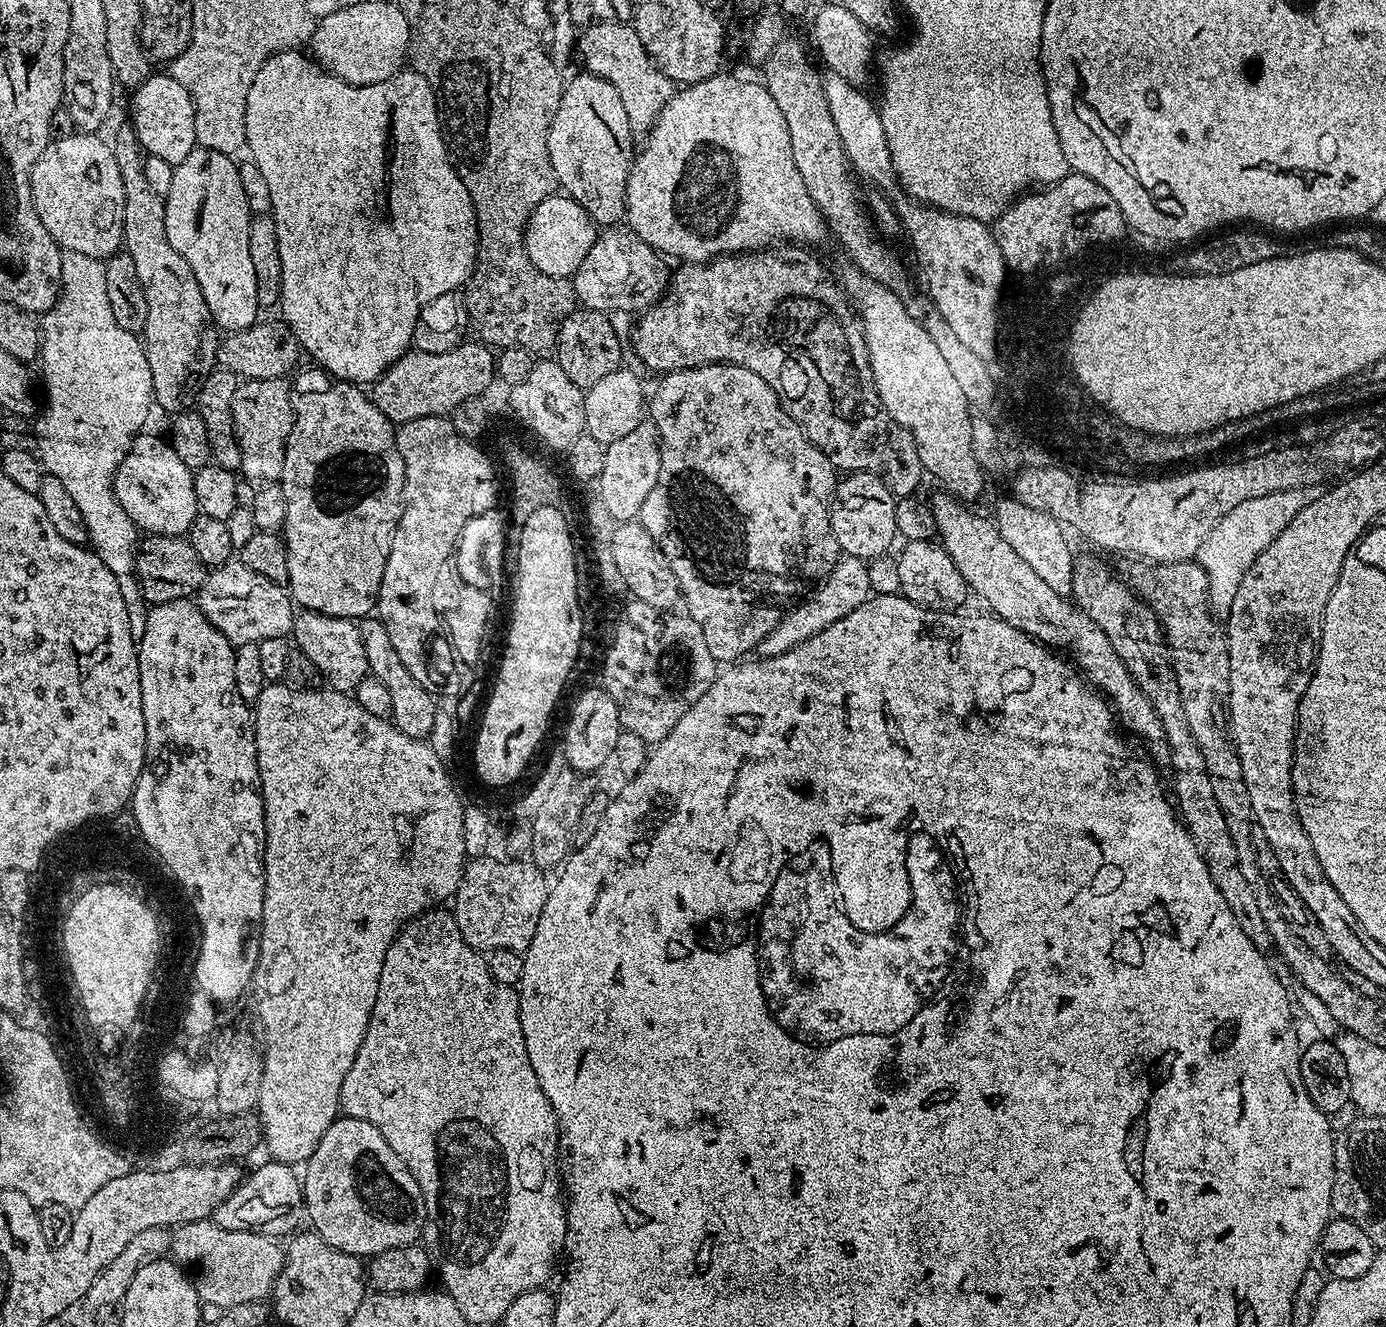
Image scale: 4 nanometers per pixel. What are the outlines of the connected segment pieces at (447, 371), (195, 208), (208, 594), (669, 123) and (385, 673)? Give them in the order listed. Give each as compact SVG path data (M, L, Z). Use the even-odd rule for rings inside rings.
M465 342L442 354L409 350L371 385L372 401L396 426L414 418L447 417L462 402L485 395L484 391L492 384L492 376L497 375L497 357L494 352L492 356L492 352L493 349L483 342Z
M199 146L190 150L190 154L186 154L186 162L174 167L174 183L170 185L170 194L164 197L164 209L166 238L170 238L170 246L186 258L190 270L194 270L194 278L198 278L213 324L228 334L252 327L257 323L259 316L256 315L262 312L258 302L258 282L254 278L254 262L250 259L250 222L254 213L248 209L237 161L229 153L218 150Z
M236 558L207 573L198 593L198 603L207 620L233 646L288 636L295 627L296 608L291 595L281 585L270 582L270 578L254 574L254 570Z
M717 74L697 84L681 87L679 90L673 91L670 99L665 102L664 109L658 114L658 118L656 119L656 123L653 124L651 132L647 133L646 140L648 140L648 145L646 145L641 152L639 149L639 151L635 153L632 162L632 169L628 175L628 185L626 186L626 198L624 199L626 205L626 224L637 232L638 236L642 238L642 241L648 243L650 247L655 248L662 257L671 258L670 256L673 256L674 259L680 260L676 262L687 262L690 264L702 264L709 260L714 260L718 256L731 256L741 252L760 250L765 246L771 245L773 242L795 242L800 246L816 246L812 244L818 243L823 236L826 236L824 215L821 214L820 208L814 202L810 190L806 188L806 182L802 182L802 174L798 174L798 166L794 164L794 154L790 150L790 130L786 128L786 118L782 118L782 110L778 110L778 102L774 102L774 98L768 93L768 89L764 87L763 83L756 81L755 84L752 80L739 80L736 76L724 75L725 74Z
M369 614L359 621L358 627L362 646L366 649L369 673L390 689L390 710L392 711L390 719L392 723L398 730L402 730L402 734L406 734L406 738L427 741L428 735L434 730L434 718L438 715L437 697L433 693L427 692L422 686L422 682L418 682L414 679L414 674L410 674L410 670L406 670L398 650L394 650L386 626L382 626L379 618Z

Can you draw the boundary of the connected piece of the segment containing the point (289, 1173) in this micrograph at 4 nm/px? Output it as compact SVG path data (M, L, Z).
M267 1162L252 1173L218 1206L214 1219L222 1230L260 1232L273 1238L287 1237L301 1227L300 1219L306 1216L304 1206L304 1185L297 1169L291 1164Z

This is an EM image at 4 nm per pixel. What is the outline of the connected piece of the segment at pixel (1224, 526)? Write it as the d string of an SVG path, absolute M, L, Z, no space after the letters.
M1302 488L1250 498L1234 506L1234 510L1230 510L1230 514L1210 530L1200 547L1198 563L1208 579L1208 606L1214 616L1227 617L1228 607L1234 602L1234 594L1238 594L1246 570L1254 566L1254 558L1258 558L1258 554L1262 554L1262 550L1266 550L1266 546L1270 546L1270 542L1274 542L1290 522L1294 522L1309 499L1309 493Z

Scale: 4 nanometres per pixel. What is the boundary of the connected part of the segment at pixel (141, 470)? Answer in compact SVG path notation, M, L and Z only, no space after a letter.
M137 436L116 471L114 490L122 510L130 514L141 533L187 537L198 515L194 498L194 472L174 454L171 443L160 436Z

